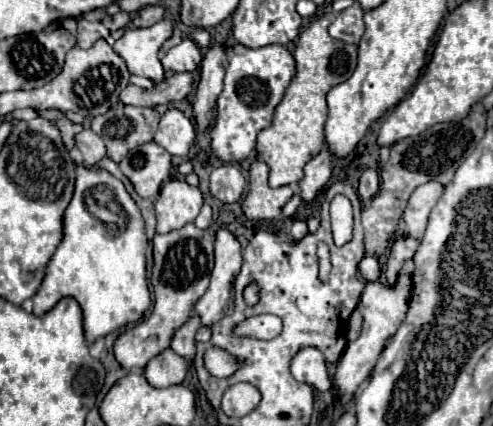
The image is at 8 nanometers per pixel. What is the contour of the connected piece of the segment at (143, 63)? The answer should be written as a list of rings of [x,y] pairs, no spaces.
[[[164,18],[162,22],[158,22],[150,28],[128,28],[124,32],[124,36],[114,42],[114,50],[126,60],[130,74],[146,76],[152,82],[160,82],[160,80],[164,80],[164,68],[162,68],[158,54],[160,54],[160,46],[172,36],[172,30],[174,30],[174,22],[168,18]]]

